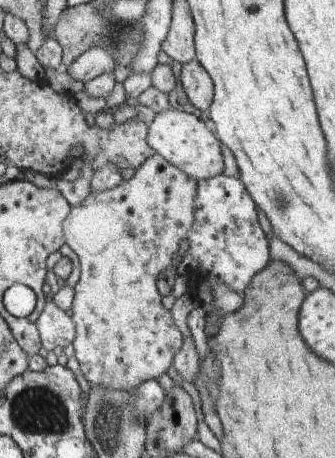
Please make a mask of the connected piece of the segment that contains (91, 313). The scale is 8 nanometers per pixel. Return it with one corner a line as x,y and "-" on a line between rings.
154,154
150,156
140,168
134,172
134,176
130,180
123,181
116,188
103,191
92,192
78,205
72,206
70,215
63,223
63,238
70,249
78,255
80,259
80,280
74,289
74,299
72,302
72,320
75,325
76,335
73,341
76,360
80,363
79,371
84,375
90,386
104,386
110,390
124,390
129,385
142,385
146,381
156,379
163,374
168,374
168,369
174,362
176,354
180,352
182,344
184,344
184,336
178,330
172,318
171,310
166,310
162,304
163,296
157,290
157,277
162,270
172,265
172,257
178,253
180,244
188,239
188,232
192,228
194,222
195,199
197,194
197,181
190,178
171,166
162,156

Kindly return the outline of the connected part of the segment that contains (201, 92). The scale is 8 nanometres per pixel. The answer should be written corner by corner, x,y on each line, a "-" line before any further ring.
197,59
184,64
180,78
192,105
202,112
207,112
213,102
214,86
202,64

